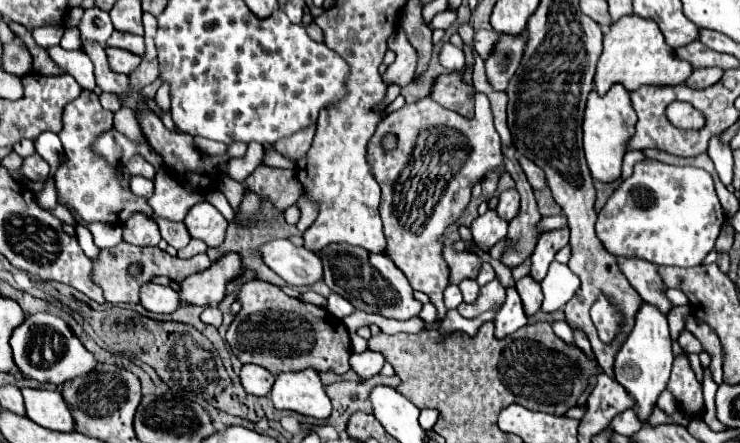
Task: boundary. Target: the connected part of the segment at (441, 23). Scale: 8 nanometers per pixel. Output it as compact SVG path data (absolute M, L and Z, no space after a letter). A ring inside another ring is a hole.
M446 9L446 11L442 11L442 13L438 13L438 15L434 15L434 19L432 19L432 29L448 29L450 25L454 25L454 21L458 19L458 11L456 9Z

